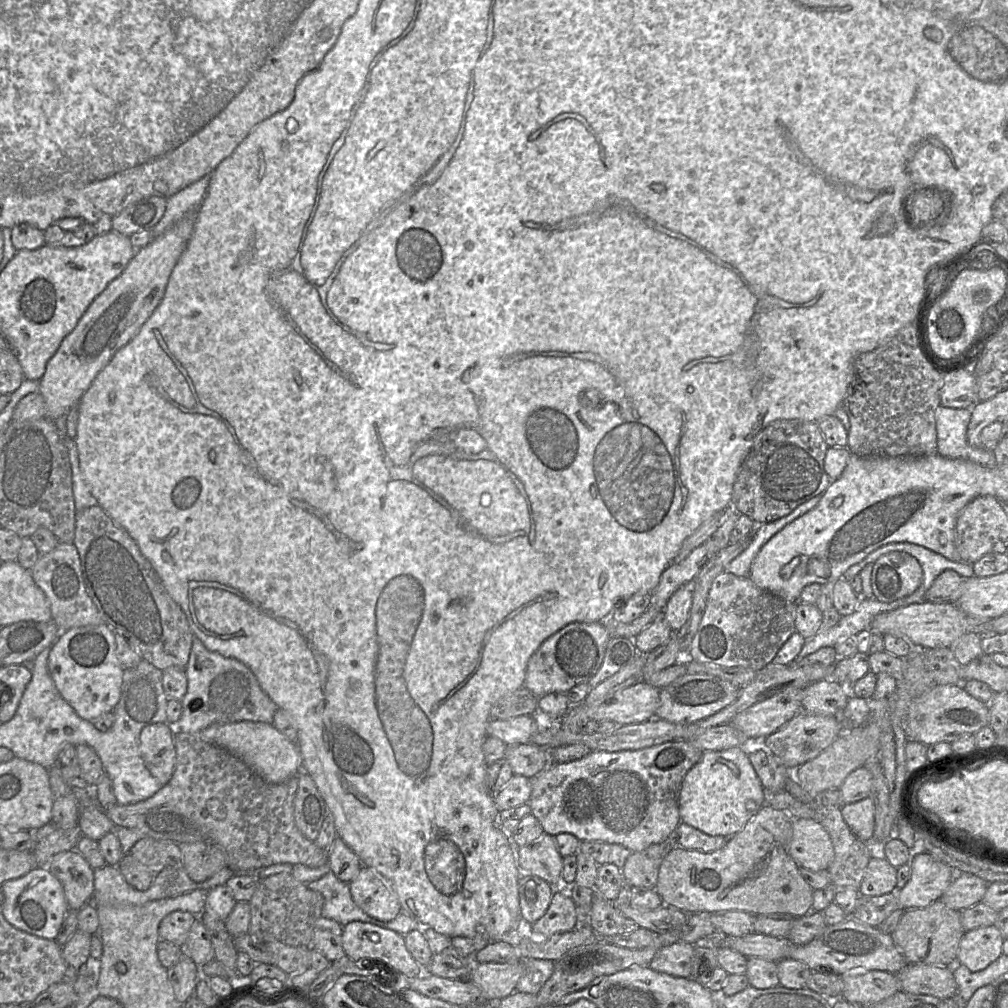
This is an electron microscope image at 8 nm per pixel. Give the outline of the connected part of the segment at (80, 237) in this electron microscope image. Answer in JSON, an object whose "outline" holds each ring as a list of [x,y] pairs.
{"outline":[[[79,218],[61,219],[44,231],[45,244],[77,247],[96,235],[92,224]]]}

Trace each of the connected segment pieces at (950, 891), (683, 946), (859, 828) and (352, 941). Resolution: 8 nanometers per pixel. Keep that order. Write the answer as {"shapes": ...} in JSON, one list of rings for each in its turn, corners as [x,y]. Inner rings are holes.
{"shapes":[[[[955,873],[940,900],[949,908],[962,911],[982,901],[988,883],[971,873]]],[[[678,942],[663,947],[657,952],[649,967],[672,976],[692,978],[692,957],[695,945]]],[[[872,796],[841,807],[844,821],[862,841],[872,843],[875,826],[875,803]]],[[[353,921],[343,927],[342,946],[346,956],[355,962],[383,963],[408,979],[419,977],[423,968],[414,960],[406,948],[404,936],[370,923]]]]}

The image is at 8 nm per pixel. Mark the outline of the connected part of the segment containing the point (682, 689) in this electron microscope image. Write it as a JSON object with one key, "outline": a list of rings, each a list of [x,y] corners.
{"outline":[[[685,674],[660,689],[655,718],[672,723],[693,723],[704,720],[733,703],[738,696],[738,691],[737,686],[718,676]]]}

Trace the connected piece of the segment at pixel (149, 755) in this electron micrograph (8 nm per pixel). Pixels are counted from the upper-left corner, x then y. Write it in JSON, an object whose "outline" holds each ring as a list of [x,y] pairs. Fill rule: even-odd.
{"outline":[[[168,722],[145,726],[139,736],[139,755],[162,786],[168,783],[176,765],[174,728]]]}

